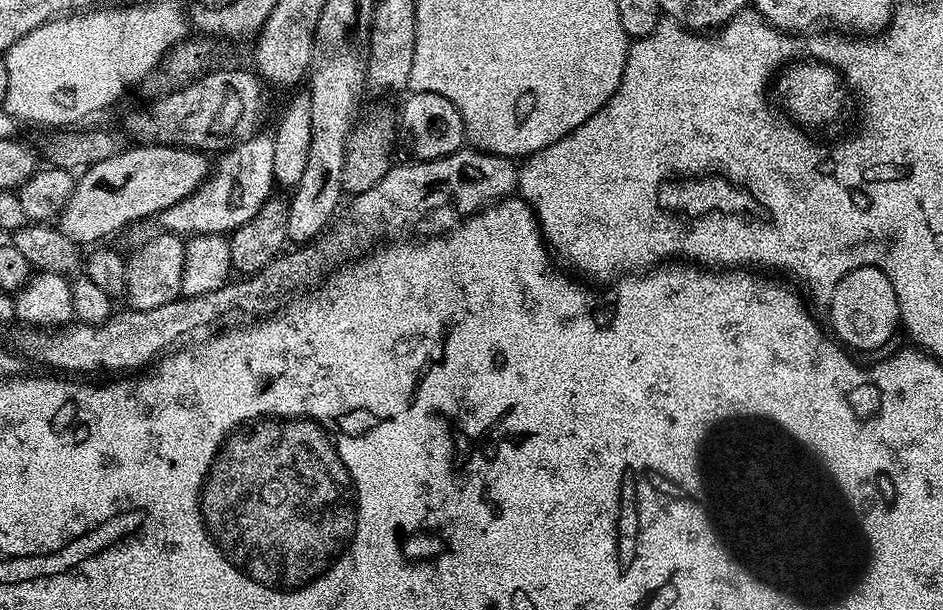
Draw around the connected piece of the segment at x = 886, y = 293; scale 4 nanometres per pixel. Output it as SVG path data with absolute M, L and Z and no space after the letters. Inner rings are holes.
M872 265L856 267L845 274L835 286L834 294L831 295L826 311L830 316L828 324L831 333L837 338L837 341L849 349L854 348L862 352L880 349L891 340L894 332L896 330L898 332L900 328L900 307L893 283L890 282L890 278L886 277L884 271Z

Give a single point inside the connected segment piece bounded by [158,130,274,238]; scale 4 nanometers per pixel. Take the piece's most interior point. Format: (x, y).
(237, 186)

